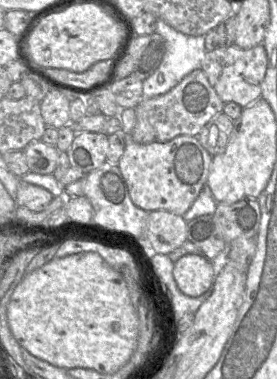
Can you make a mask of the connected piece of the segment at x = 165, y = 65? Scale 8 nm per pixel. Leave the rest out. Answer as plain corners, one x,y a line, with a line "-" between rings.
157,20
154,33
159,34
165,43
165,52
158,68
143,81
142,100
163,95
174,88
181,80
196,69
201,69
206,49
204,36
188,36
170,27
163,20

